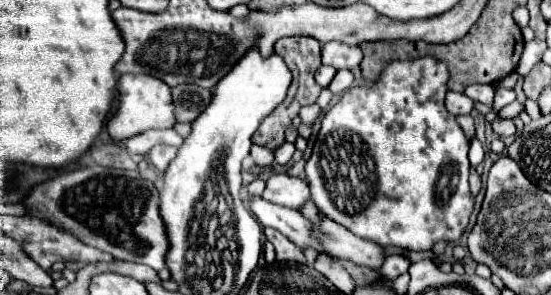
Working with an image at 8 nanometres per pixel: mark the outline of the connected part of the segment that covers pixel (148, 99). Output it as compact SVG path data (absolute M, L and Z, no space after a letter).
M127 74L119 78L119 110L111 116L107 124L107 132L113 140L125 142L131 136L137 136L145 130L153 128L173 128L177 124L175 118L175 106L171 98L171 86L167 86L163 80L147 76L147 74Z

